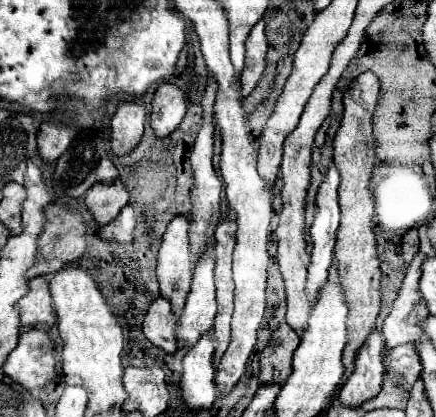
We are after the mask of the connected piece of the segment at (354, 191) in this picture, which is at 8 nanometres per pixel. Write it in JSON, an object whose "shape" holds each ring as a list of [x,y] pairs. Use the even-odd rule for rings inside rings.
{"shape":[[[365,71],[365,73],[361,73],[355,81],[353,81],[353,85],[349,87],[349,91],[345,93],[345,97],[343,97],[343,105],[345,105],[345,113],[343,113],[343,119],[341,119],[341,127],[339,127],[339,131],[337,131],[337,135],[335,135],[335,167],[337,167],[337,171],[341,173],[341,185],[339,185],[339,205],[341,205],[341,225],[339,225],[339,229],[337,229],[337,243],[335,243],[335,259],[337,259],[337,271],[339,271],[339,279],[341,279],[341,287],[343,287],[343,293],[345,293],[345,301],[347,301],[347,307],[349,307],[349,317],[347,317],[347,347],[343,349],[343,357],[341,357],[341,361],[343,361],[343,367],[345,367],[345,377],[341,379],[341,383],[339,383],[339,387],[335,389],[335,395],[337,395],[337,391],[341,389],[341,385],[345,383],[345,379],[347,379],[347,375],[351,375],[351,371],[355,369],[355,355],[357,355],[357,351],[365,345],[365,341],[367,341],[367,335],[375,329],[375,319],[377,319],[377,315],[379,315],[379,301],[381,301],[381,295],[379,295],[379,277],[381,277],[381,271],[379,271],[379,255],[377,255],[377,243],[375,243],[375,237],[373,237],[373,197],[371,197],[371,191],[369,191],[369,179],[371,179],[371,171],[373,171],[373,163],[375,163],[375,145],[373,145],[373,139],[371,139],[371,117],[373,117],[373,111],[375,111],[375,105],[377,105],[377,95],[379,95],[379,79],[377,79],[377,75],[375,73],[371,73],[371,71]]]}

